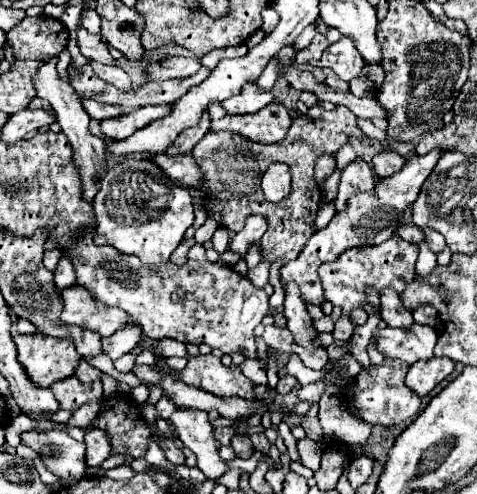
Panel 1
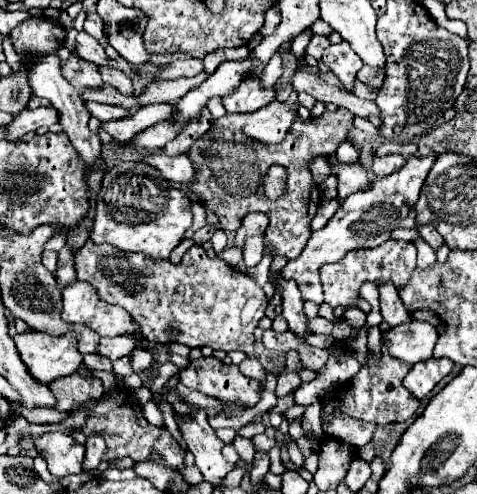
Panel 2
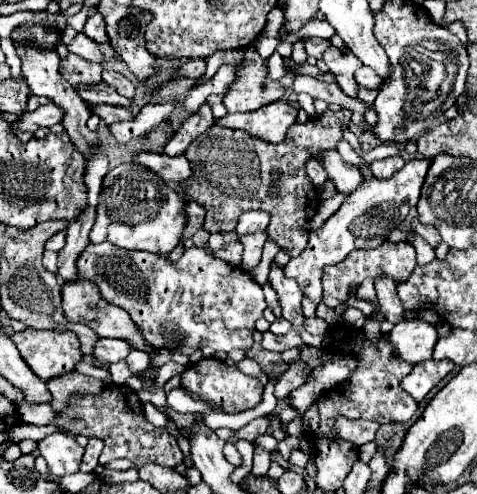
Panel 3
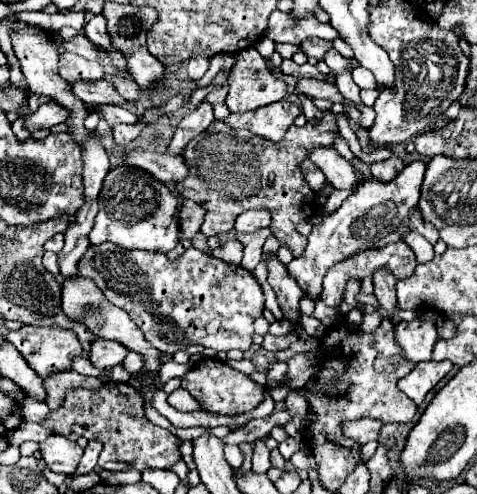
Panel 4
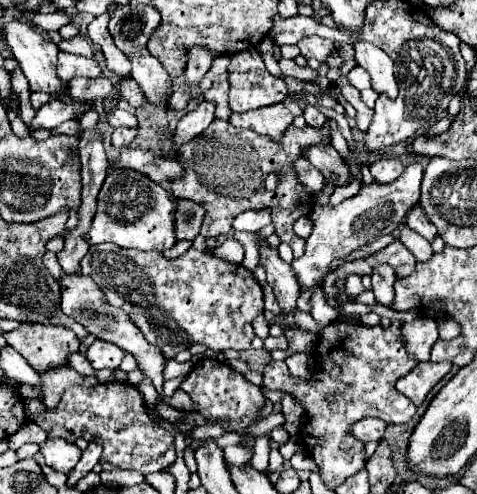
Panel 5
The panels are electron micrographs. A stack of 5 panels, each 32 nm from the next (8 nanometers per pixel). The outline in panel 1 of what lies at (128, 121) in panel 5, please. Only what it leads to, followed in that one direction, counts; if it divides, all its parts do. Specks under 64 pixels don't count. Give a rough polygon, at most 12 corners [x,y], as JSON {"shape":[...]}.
{"shape":[[82,98],[84,110],[96,120],[124,114],[120,106]]}

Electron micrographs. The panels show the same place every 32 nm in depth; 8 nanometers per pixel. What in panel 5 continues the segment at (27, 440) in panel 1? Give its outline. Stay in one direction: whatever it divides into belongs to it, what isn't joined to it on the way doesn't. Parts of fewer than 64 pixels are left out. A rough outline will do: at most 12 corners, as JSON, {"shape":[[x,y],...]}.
{"shape":[[46,440],[46,466],[68,474],[82,450],[64,440]]}

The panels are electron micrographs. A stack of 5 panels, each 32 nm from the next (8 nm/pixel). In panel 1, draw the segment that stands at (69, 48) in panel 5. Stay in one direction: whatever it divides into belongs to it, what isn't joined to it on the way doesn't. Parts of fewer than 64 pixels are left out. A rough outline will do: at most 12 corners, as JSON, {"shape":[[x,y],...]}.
{"shape":[[78,30],[82,56],[100,64],[114,64],[98,36]]}

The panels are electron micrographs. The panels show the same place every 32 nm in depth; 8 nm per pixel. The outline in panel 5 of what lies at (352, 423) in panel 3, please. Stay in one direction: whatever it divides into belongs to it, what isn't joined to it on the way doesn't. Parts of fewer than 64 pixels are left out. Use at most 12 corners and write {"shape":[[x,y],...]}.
{"shape":[[368,417],[352,424],[360,442],[380,442],[386,422]]}

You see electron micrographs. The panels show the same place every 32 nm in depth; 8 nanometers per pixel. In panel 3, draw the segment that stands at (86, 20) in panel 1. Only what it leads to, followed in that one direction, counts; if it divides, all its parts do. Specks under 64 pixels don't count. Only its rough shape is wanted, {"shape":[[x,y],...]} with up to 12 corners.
{"shape":[[100,14],[86,20],[84,34],[98,44],[108,44],[106,22]]}

